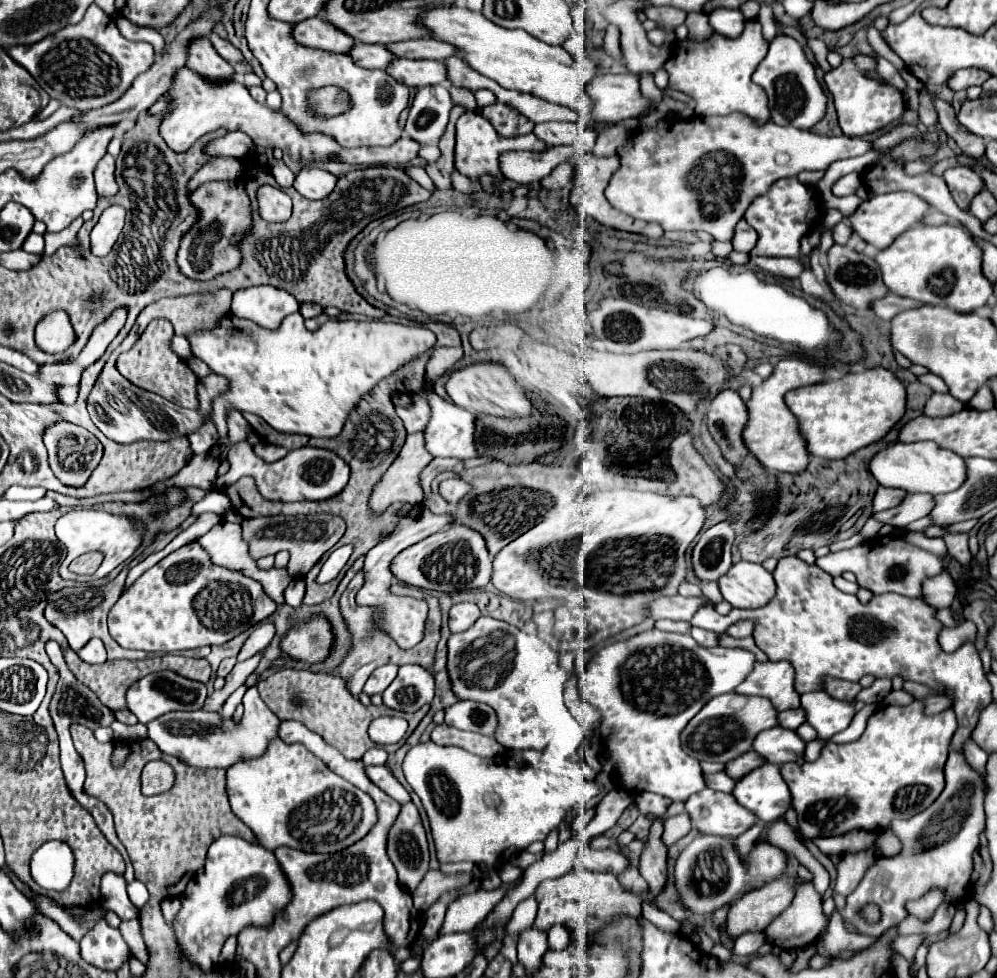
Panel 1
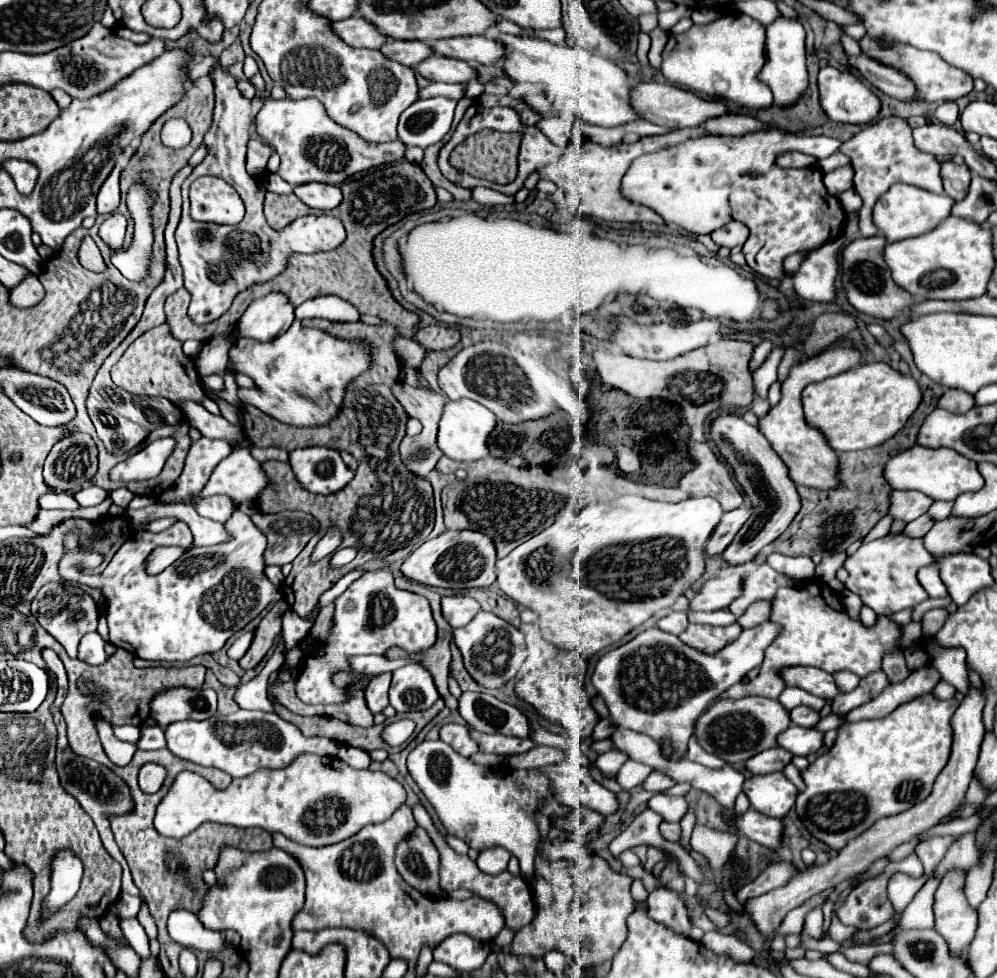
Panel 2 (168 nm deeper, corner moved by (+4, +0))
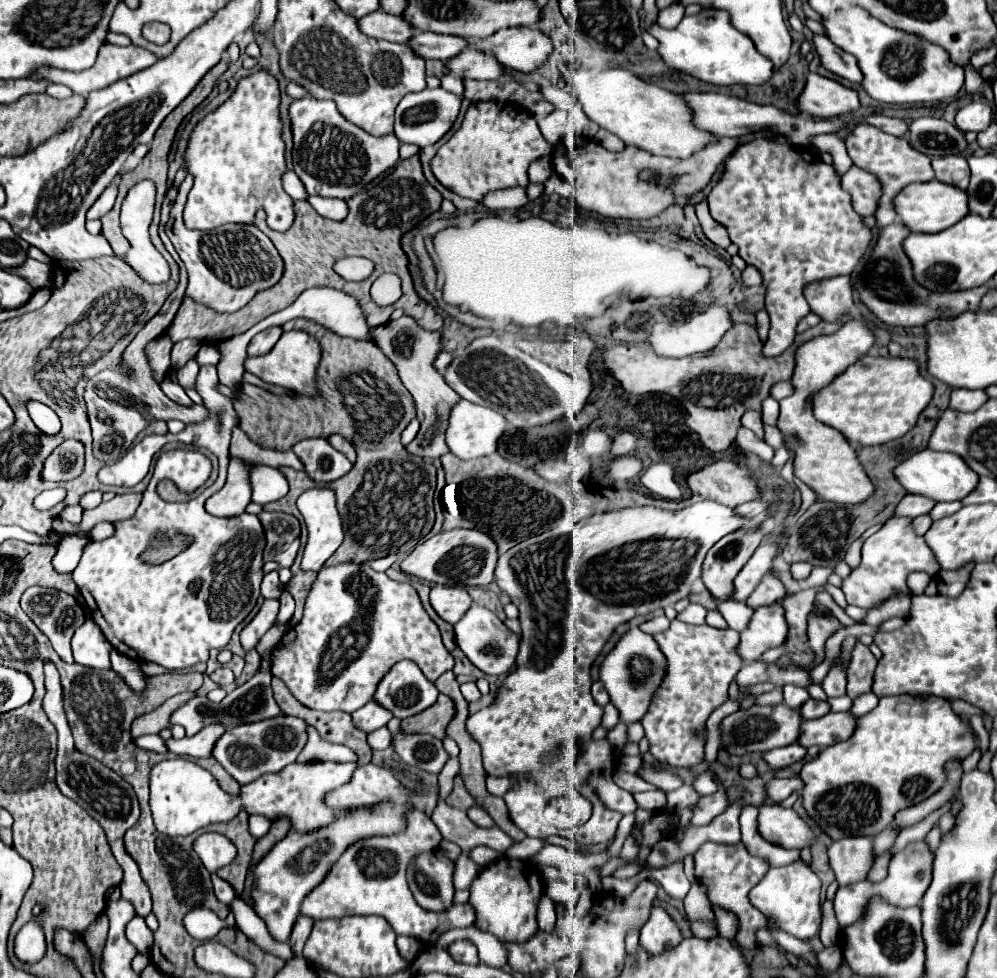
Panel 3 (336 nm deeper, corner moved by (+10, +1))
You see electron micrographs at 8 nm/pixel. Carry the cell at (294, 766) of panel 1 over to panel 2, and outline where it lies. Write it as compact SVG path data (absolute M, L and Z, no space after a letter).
M301 755L287 769L259 769L243 779L233 779L223 791L215 789L201 775L181 771L157 805L155 829L159 835L181 839L211 821L235 827L261 827L269 833L279 831L299 845L325 847L349 839L369 823L389 819L405 799L403 785L383 771L353 769L337 757Z

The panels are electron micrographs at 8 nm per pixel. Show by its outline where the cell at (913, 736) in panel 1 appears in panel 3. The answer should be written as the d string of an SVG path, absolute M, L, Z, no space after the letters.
M901 694L901 696L885 696L881 698L879 706L861 716L857 720L857 726L855 726L855 732L849 740L845 742L837 742L835 746L829 746L829 748L823 748L821 754L809 762L803 764L801 768L801 780L805 782L805 788L803 788L803 808L807 810L809 818L815 820L819 824L819 828L831 838L831 840L841 840L841 838L847 838L847 836L877 836L881 830L887 828L889 820L893 820L895 812L903 810L903 808L909 808L925 798L929 798L933 792L937 792L937 788L941 788L941 784L945 782L945 774L943 774L943 764L949 760L949 758L955 758L959 756L961 760L967 758L971 752L975 750L975 738L973 738L973 732L957 718L957 714L951 710L949 702L945 698L939 698L939 696L911 696L911 694Z

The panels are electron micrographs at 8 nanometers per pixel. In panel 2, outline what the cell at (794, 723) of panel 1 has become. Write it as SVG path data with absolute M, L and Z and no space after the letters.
M801 705L801 707L795 707L791 711L791 721L795 725L801 725L801 727L815 727L817 721L819 721L819 713L807 705Z

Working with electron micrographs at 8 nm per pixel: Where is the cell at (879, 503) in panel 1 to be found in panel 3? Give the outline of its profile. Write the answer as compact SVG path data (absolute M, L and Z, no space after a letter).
M907 494L903 496L903 500L897 504L895 508L895 514L897 516L907 516L907 518L915 518L915 516L921 516L921 514L927 514L929 508L933 508L933 500L925 498L925 496L919 496L919 494Z

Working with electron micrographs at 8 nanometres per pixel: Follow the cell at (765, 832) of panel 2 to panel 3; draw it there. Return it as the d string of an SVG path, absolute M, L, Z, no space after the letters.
M759 806L759 834L763 840L777 844L781 848L805 848L815 840L815 834L807 824L795 814L793 808L783 806Z

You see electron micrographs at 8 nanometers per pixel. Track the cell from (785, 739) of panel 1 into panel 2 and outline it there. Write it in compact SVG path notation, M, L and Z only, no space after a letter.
M791 725L787 731L783 731L779 735L779 745L787 751L791 751L793 755L803 755L807 757L809 753L817 753L823 745L823 731L817 729L807 729L807 727L797 727Z

